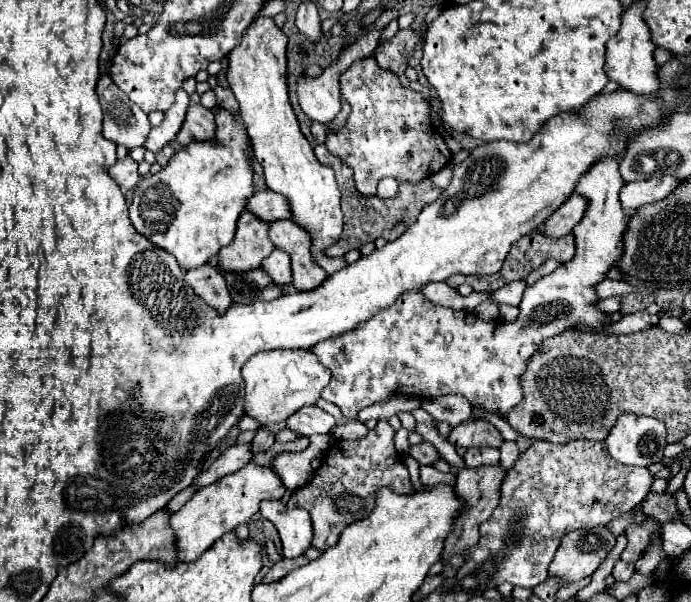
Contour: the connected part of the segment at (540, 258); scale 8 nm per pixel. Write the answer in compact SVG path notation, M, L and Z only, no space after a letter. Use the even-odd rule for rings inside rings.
M541 232L523 236L507 254L503 270L489 278L481 278L481 286L473 286L475 292L493 292L509 282L525 280L531 270L545 264L549 258L569 262L575 254L575 238L567 234L563 238L547 238ZM487 284L487 286L483 286Z

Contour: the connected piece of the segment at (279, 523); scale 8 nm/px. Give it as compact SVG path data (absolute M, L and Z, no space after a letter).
M283 500L261 504L261 516L267 518L279 532L283 542L283 556L297 558L311 546L311 518L303 508L287 508Z

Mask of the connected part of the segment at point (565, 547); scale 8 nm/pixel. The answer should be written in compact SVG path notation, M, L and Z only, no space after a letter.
M605 526L567 532L549 564L549 578L557 578L561 586L579 582L599 568L613 546L615 536Z

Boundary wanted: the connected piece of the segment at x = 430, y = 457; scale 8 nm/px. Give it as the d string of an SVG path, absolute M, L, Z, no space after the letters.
M421 442L417 446L411 446L409 454L419 462L419 464L435 464L441 454L435 450L435 446L431 442Z

